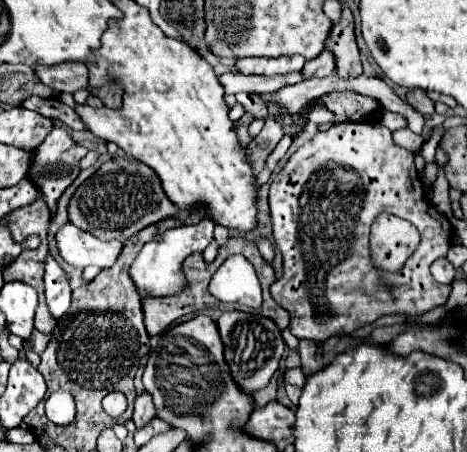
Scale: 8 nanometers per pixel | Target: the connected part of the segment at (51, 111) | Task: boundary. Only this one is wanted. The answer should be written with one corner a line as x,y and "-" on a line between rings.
28,97
22,107
26,109
32,109
36,113
42,113
50,119
58,119
62,123
66,123
68,127
76,129
76,131
82,131
84,125
80,121
80,117
76,115
76,111
72,107
68,107
66,103
62,103
58,97
48,97
48,99
42,99
42,97

